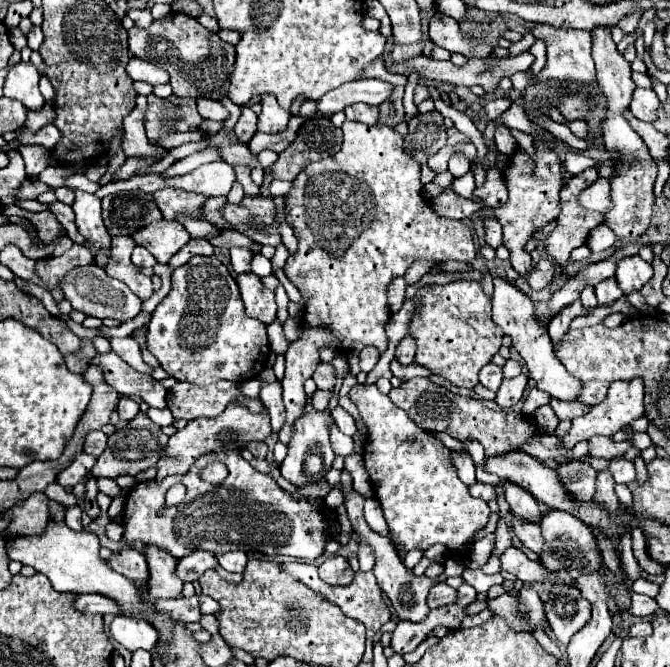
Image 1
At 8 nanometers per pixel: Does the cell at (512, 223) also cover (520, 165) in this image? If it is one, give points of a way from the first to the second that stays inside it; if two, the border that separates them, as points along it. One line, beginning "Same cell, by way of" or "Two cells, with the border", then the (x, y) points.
Same cell, by way of (513, 188)

